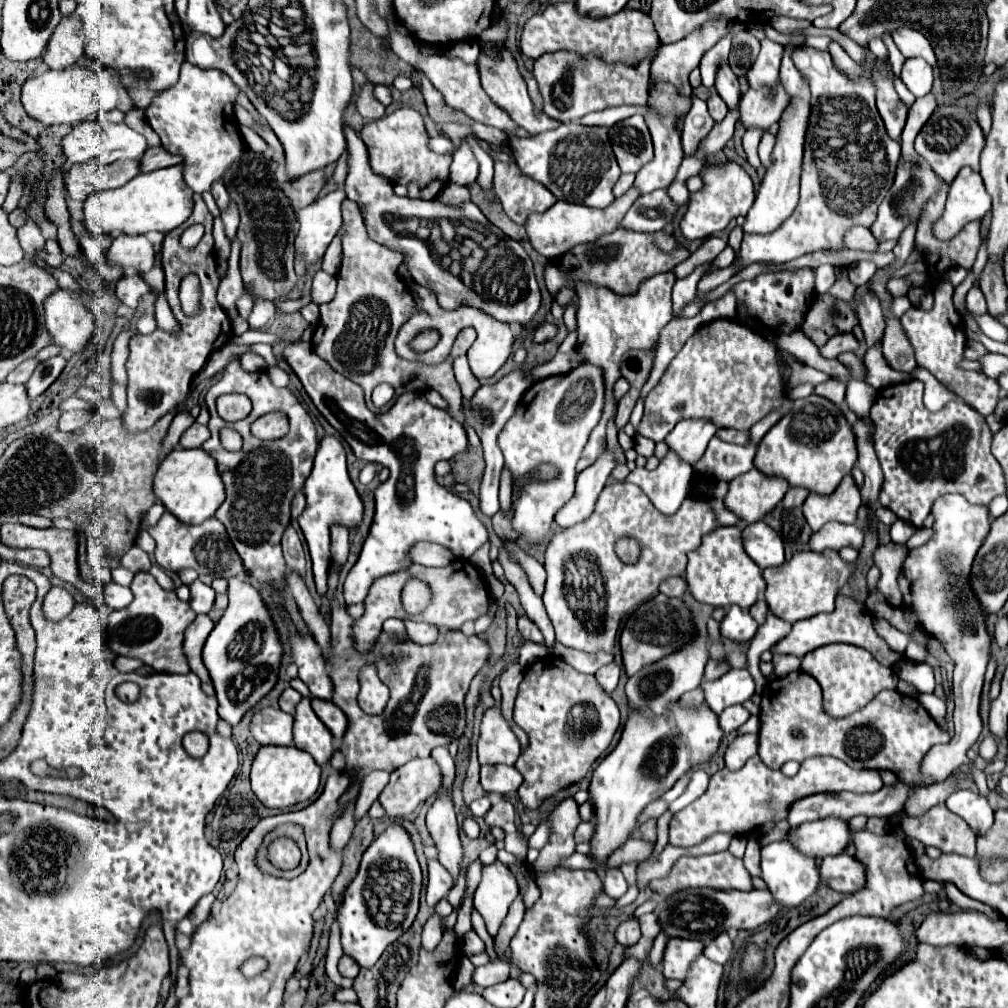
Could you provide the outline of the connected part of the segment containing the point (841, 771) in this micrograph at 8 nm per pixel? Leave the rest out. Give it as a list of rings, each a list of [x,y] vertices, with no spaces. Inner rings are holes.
[[[752,756],[738,772],[730,772],[728,768],[718,770],[710,778],[708,790],[698,800],[674,814],[670,822],[670,840],[676,846],[696,846],[716,832],[748,836],[750,832],[766,824],[766,820],[785,820],[789,807],[806,796],[842,790],[878,792],[882,786],[884,782],[876,770],[856,770],[832,756],[814,756],[804,760],[800,772],[792,778],[784,776],[780,770],[768,768],[760,760],[760,756]]]

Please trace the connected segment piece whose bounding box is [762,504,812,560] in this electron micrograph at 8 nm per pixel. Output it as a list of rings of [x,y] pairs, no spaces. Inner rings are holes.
[[[780,504],[770,510],[762,518],[768,526],[776,528],[780,538],[786,546],[786,560],[790,560],[796,552],[804,550],[808,544],[808,536],[812,534],[808,522],[804,520],[804,514],[800,508],[782,508]]]

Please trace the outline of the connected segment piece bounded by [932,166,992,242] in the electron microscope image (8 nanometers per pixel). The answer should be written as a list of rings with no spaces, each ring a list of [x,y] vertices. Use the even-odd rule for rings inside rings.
[[[962,168],[960,174],[950,184],[944,214],[932,222],[932,234],[940,242],[952,240],[968,222],[984,218],[992,208],[992,198],[986,192],[980,172],[972,168]]]

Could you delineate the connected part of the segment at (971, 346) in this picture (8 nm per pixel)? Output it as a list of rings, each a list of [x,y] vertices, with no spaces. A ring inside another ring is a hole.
[[[968,340],[964,350],[964,358],[977,361],[987,353],[987,349],[981,343]]]

